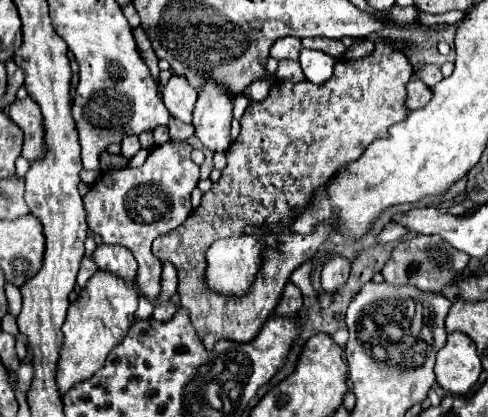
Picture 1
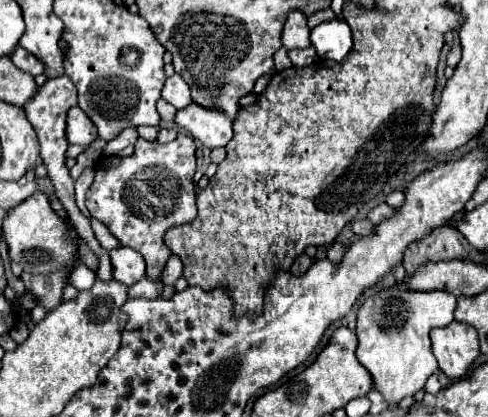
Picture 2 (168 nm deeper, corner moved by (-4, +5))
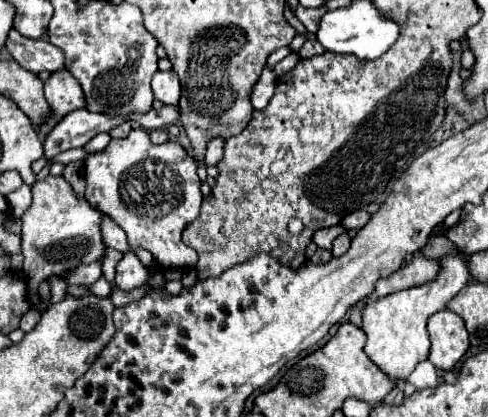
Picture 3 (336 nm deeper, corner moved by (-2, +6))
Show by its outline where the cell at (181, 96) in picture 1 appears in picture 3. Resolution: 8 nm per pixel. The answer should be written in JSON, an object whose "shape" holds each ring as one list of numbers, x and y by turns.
{"shape":[[173,70,169,72,157,72,153,76,153,94,157,100,161,100,163,104,171,104,177,106,179,104,179,96,181,96,181,86,179,86,179,78]]}

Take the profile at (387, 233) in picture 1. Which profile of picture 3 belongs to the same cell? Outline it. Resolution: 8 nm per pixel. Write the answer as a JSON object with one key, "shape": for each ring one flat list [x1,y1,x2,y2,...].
{"shape":[[337,224,337,226,329,226,329,228,321,228,321,230,315,232,313,242,315,242,319,248,331,250,331,242,333,242,341,232,347,232,341,224]]}

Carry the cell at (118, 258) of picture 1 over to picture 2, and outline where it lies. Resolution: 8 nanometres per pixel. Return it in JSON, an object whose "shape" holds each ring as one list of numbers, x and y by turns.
{"shape":[[119,247,115,251,109,251,111,265,113,265,113,279,131,287,145,275,145,259,131,251,129,247]]}

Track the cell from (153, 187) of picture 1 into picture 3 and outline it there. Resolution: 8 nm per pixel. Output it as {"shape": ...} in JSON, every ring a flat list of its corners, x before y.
{"shape":[[133,128,127,138,113,138,103,152,91,154,85,162,85,200,93,204,99,212,109,216,115,224,123,228,127,234,131,248,145,248,153,254,153,260,159,268,193,268,197,262,197,254,181,242,181,232,187,224,191,224,199,216,201,208,201,190,199,190,199,176,195,160,181,148,179,142,165,142,153,144,149,134,143,128]]}

